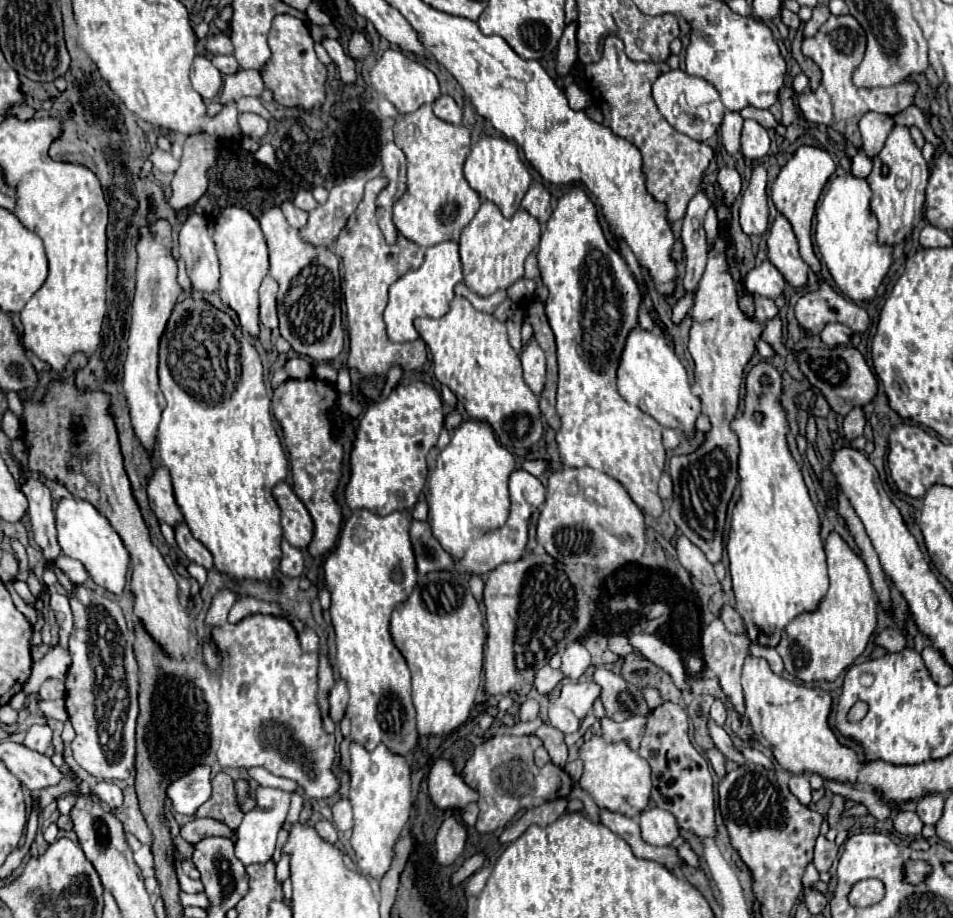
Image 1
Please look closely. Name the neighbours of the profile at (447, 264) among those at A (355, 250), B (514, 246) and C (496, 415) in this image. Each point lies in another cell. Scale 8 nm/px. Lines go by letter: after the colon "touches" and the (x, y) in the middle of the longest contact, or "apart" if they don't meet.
A: touches (386, 306)
B: touches (460, 261)
C: touches (431, 317)

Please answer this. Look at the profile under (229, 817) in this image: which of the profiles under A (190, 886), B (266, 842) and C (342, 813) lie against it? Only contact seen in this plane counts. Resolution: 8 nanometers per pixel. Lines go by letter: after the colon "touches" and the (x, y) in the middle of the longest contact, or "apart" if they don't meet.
A: apart
B: touches (241, 822)
C: apart

